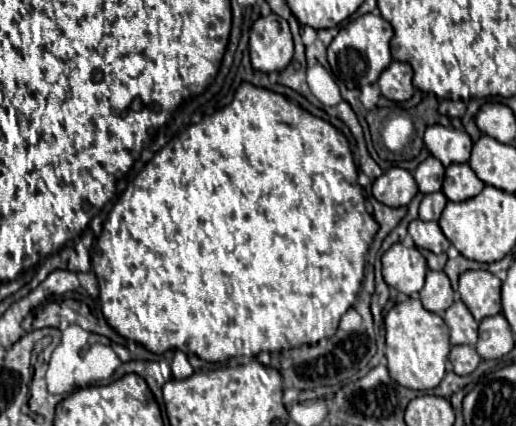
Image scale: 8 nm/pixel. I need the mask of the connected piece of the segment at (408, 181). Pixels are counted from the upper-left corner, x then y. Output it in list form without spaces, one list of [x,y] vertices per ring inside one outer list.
[[[392,167],[372,185],[374,197],[388,207],[406,207],[418,193],[414,177],[400,167]]]

